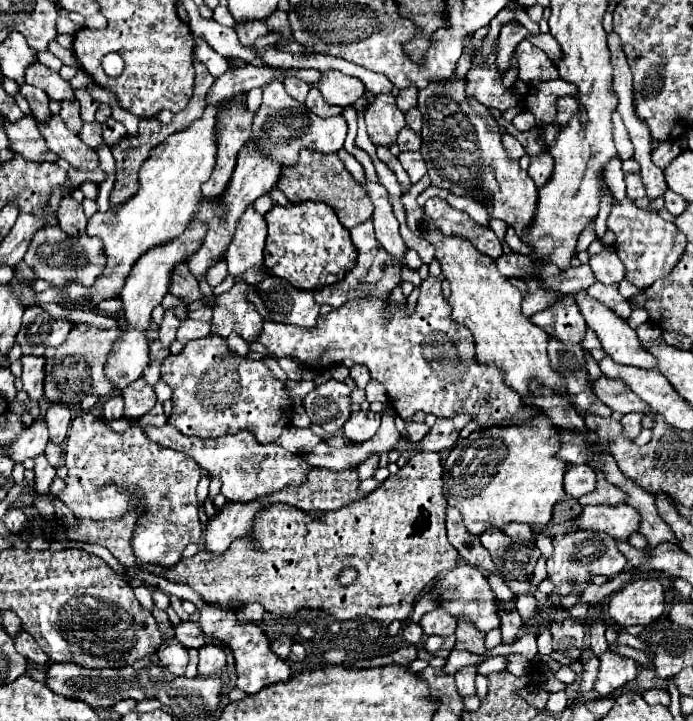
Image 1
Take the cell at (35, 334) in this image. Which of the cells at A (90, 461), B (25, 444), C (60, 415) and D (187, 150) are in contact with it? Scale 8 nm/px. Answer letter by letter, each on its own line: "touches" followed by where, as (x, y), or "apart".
A: apart
B: apart
C: apart
D: touches (33, 304)

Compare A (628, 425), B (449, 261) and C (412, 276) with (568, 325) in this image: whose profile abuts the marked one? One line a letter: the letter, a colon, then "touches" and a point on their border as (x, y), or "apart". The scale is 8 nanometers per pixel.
A: apart
B: touches (539, 326)
C: apart

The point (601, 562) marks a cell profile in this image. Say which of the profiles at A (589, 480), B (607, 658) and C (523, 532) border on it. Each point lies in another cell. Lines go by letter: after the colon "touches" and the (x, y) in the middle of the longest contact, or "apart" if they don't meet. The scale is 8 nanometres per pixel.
A: apart
B: apart
C: apart

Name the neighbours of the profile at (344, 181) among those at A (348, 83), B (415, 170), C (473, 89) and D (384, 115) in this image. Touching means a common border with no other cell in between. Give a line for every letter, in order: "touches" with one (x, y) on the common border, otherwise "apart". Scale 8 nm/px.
A: apart
B: apart
C: apart
D: apart

